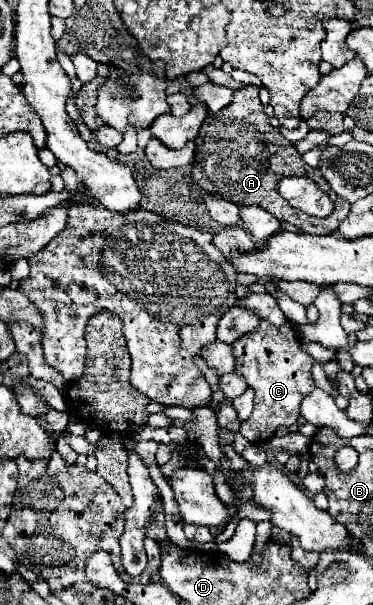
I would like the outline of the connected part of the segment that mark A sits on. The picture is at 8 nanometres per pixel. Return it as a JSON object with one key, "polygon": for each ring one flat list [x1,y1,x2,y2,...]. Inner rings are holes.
{"polygon":[[246,85,234,91,234,101,218,113,210,113,200,127,196,137,196,159,190,165,194,181,206,193,220,193,228,201,240,205,260,205,262,209,270,211,276,219,288,221,290,225,298,227,306,233,316,235,330,235,338,229,342,219,350,211,350,203,340,199,334,191,330,191,330,199,334,201,334,213,330,217,318,219,304,215,296,209,290,209,282,197,278,197,278,181,284,177,310,177,314,183,322,185,322,173,318,169,308,167,300,153,288,143,268,121,264,113,264,105,258,97,258,87]]}

